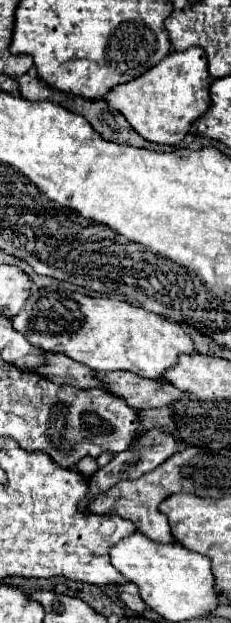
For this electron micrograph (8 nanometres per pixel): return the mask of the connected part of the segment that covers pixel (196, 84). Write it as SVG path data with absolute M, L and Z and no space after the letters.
M189 48L183 52L169 52L167 58L147 70L141 78L109 90L105 100L119 110L145 140L157 144L179 144L189 134L195 120L211 108L211 82L213 78L207 72L205 50Z

